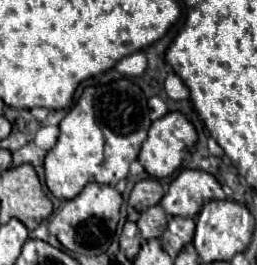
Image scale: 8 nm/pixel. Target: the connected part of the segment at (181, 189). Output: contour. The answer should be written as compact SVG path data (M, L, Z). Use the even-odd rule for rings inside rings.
M181 170L163 196L161 208L173 216L195 218L201 206L209 200L225 200L219 182L201 170Z

